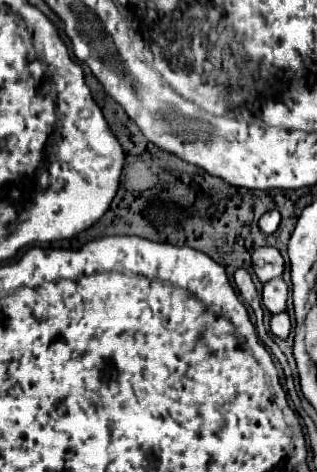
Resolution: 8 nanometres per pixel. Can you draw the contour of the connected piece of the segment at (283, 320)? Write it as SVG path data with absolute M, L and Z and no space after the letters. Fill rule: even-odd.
M287 311L275 313L275 315L271 317L271 331L273 331L277 337L285 339L285 337L289 335L289 329L291 329L291 323L289 323L289 313L287 313Z

